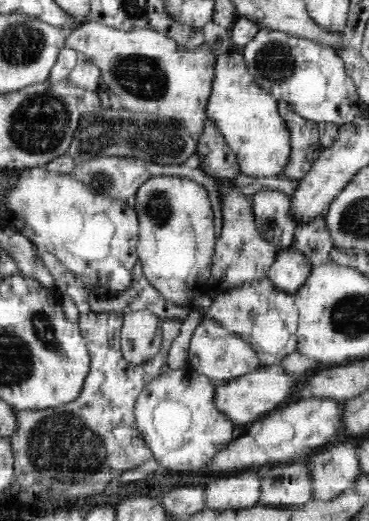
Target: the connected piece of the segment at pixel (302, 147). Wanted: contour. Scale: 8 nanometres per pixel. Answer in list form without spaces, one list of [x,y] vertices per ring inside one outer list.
[[[278,101],[278,111],[285,123],[287,123],[288,132],[291,138],[291,156],[288,157],[286,168],[280,173],[282,178],[302,179],[307,176],[307,172],[311,170],[312,164],[319,158],[319,154],[324,149],[320,143],[317,123],[304,119],[299,116],[289,103]]]

